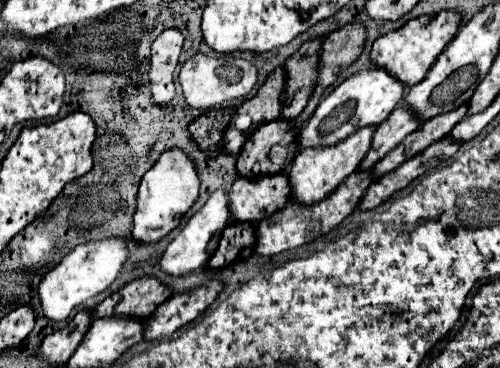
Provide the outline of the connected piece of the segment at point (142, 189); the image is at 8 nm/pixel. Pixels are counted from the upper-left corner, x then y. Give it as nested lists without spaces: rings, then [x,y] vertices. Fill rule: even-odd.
[[[167,150],[155,162],[155,166],[143,176],[137,192],[137,212],[133,216],[131,238],[135,244],[153,244],[175,230],[193,206],[199,192],[199,176],[193,162],[181,150]]]

